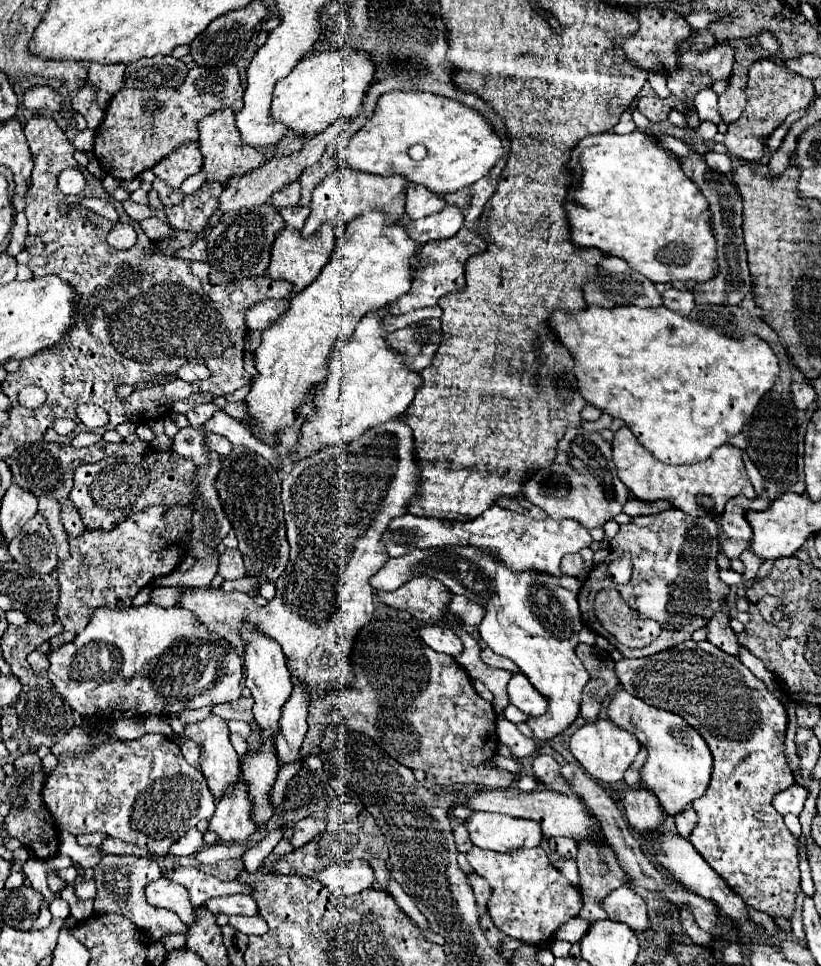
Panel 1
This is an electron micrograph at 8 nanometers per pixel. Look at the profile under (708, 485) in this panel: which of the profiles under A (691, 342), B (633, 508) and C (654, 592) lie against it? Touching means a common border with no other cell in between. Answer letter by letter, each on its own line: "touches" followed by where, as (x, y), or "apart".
A: touches (667, 462)
B: touches (652, 501)
C: touches (693, 514)

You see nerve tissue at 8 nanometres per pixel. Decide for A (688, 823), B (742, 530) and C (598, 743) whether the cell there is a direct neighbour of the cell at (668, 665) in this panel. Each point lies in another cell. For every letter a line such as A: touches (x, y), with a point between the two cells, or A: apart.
A: touches (696, 821)
B: apart
C: apart

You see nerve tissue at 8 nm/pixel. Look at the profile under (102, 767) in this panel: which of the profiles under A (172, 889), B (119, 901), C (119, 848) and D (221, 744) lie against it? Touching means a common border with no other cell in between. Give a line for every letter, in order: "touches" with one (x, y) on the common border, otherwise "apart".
A: apart
B: touches (153, 858)
C: touches (130, 842)
D: touches (207, 784)

